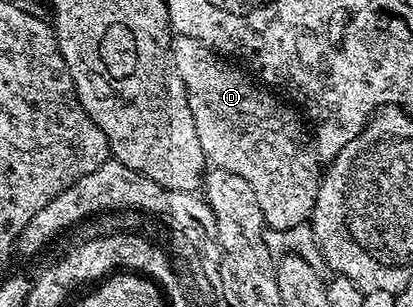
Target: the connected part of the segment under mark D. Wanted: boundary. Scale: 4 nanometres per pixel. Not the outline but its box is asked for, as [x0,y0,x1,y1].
[170,34,320,230]

